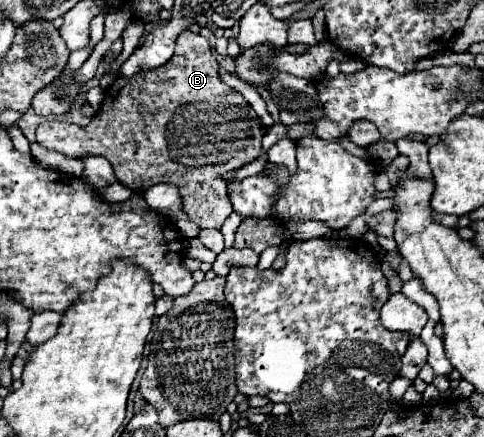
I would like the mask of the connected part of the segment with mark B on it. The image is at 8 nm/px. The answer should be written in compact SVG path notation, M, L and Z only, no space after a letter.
M181 31L173 57L157 69L141 69L137 77L115 77L105 89L101 109L91 117L87 127L77 127L63 121L47 121L37 127L37 143L59 151L65 157L103 155L117 171L119 183L135 193L143 193L155 183L173 183L181 195L181 209L201 229L221 229L229 217L229 195L225 179L231 171L247 165L261 155L263 123L243 95L219 77L219 63L205 37L191 31Z

